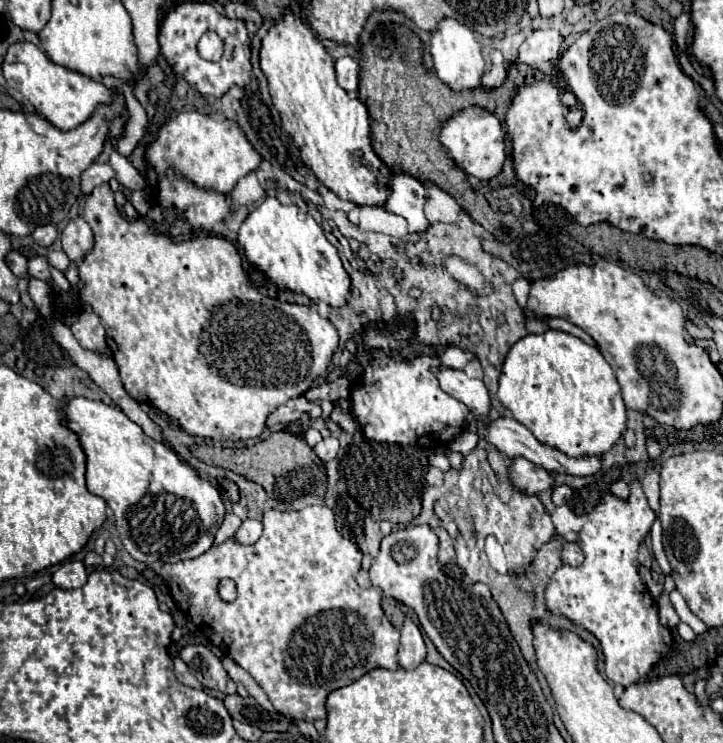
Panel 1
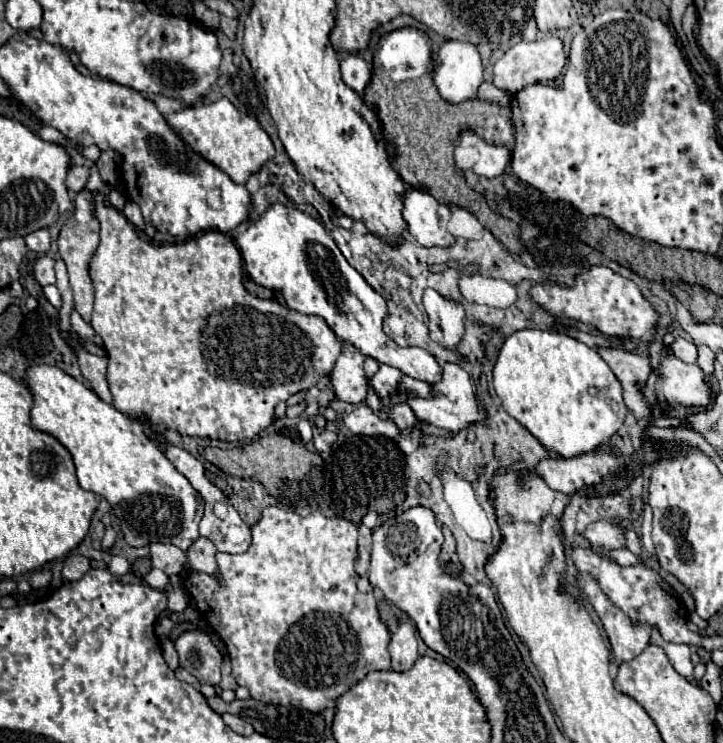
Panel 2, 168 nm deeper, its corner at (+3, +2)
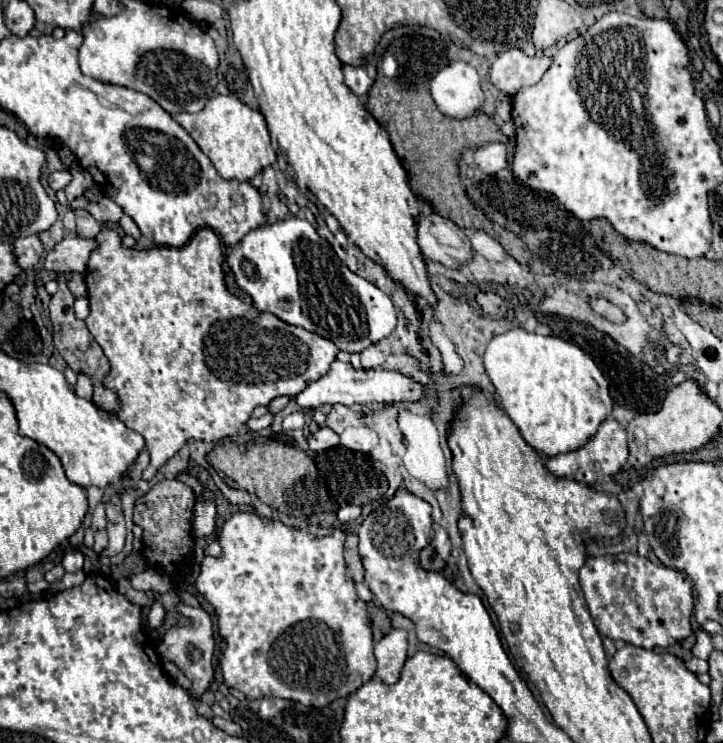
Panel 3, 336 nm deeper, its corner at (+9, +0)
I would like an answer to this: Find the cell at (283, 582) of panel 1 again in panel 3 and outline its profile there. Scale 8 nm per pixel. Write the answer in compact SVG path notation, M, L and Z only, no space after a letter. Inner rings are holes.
M237 512L225 522L219 542L223 556L205 556L197 578L197 590L215 608L219 634L227 640L221 670L229 688L237 688L247 700L277 696L301 702L303 706L321 708L371 680L377 668L373 634L367 618L367 604L355 594L353 578L345 568L345 534L341 530L315 538L305 530L289 528L253 512Z

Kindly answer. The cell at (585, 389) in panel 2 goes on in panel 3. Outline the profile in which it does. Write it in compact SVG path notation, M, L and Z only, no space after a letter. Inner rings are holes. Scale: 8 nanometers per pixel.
M513 328L487 344L485 370L523 440L545 456L581 448L611 414L609 384L597 364L577 344L561 338Z

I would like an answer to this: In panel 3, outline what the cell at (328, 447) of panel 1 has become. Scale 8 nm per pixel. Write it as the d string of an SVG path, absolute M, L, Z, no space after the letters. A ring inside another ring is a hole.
M319 428L313 438L309 440L309 448L315 450L315 452L321 452L321 450L327 450L327 448L333 448L339 444L339 436L331 430L331 428Z

